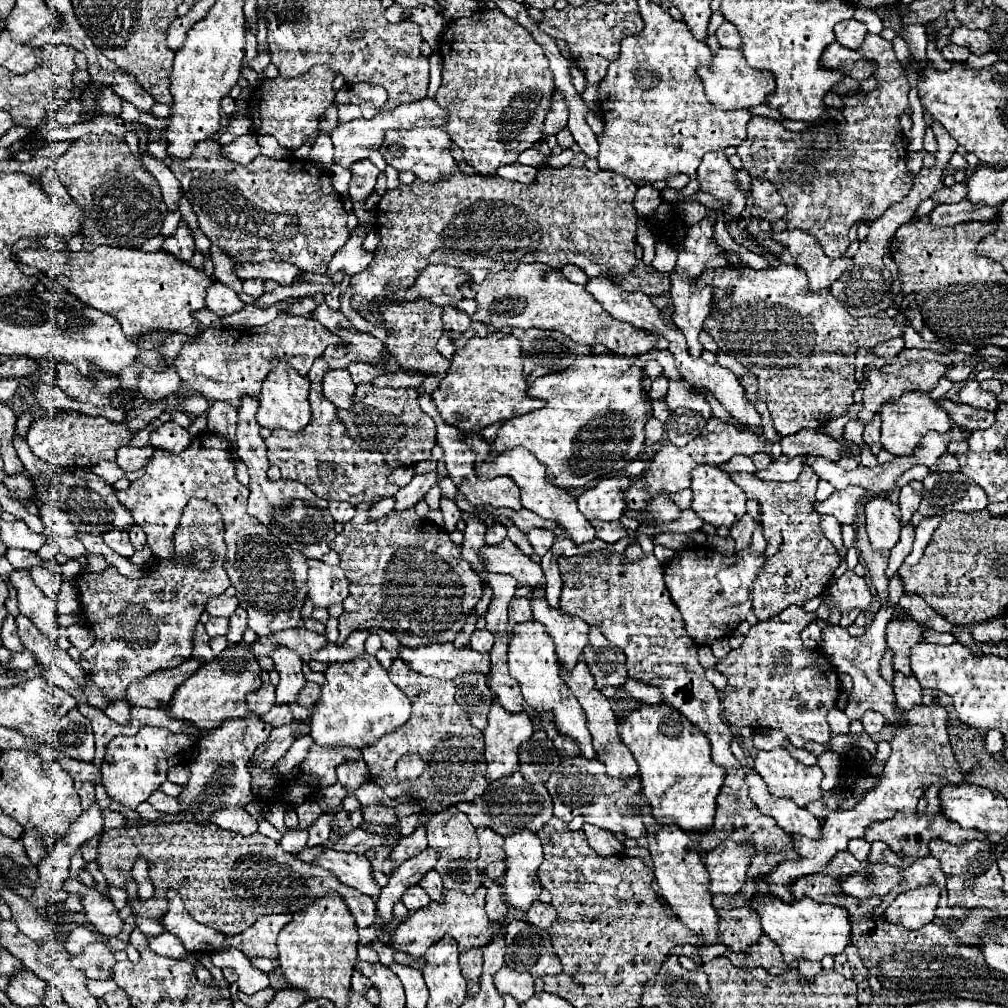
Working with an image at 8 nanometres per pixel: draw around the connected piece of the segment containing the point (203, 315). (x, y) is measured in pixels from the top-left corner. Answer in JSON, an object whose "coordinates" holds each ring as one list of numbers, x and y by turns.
{"coordinates":[[208,309,197,311,196,313,194,313,194,317,196,317,196,319,198,319,204,327,211,328,223,327,220,317,218,317,218,315,216,315,214,312]]}

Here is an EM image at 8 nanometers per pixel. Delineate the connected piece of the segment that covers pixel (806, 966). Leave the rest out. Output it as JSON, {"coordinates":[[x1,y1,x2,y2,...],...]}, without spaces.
{"coordinates":[[800,961,800,967,798,967,798,973,800,973,800,979,804,983,812,983,812,979,822,971,822,965,820,963,812,963,812,961]]}

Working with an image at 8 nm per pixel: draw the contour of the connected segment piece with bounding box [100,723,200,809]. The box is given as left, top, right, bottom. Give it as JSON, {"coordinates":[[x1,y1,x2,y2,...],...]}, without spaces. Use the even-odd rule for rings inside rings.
{"coordinates":[[184,723,182,733,172,733,162,727,150,727,150,725,140,725,138,733,132,737,118,735,108,743,106,757,100,765,102,781,106,787,106,793,110,795,112,801,118,801,130,809,136,809,142,801,150,797,152,791,156,791,164,781,166,781,166,771,174,765,188,763,192,749,196,747,200,739,200,729,192,723]]}

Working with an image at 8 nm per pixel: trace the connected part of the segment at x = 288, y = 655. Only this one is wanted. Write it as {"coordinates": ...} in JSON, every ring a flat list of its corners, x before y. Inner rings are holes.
{"coordinates":[[278,645,272,649,270,657,274,659,274,669,280,673,280,683,276,687,276,703,290,703,294,717,304,721,308,717,308,709,296,705,296,695,304,685,300,655,284,645]]}

